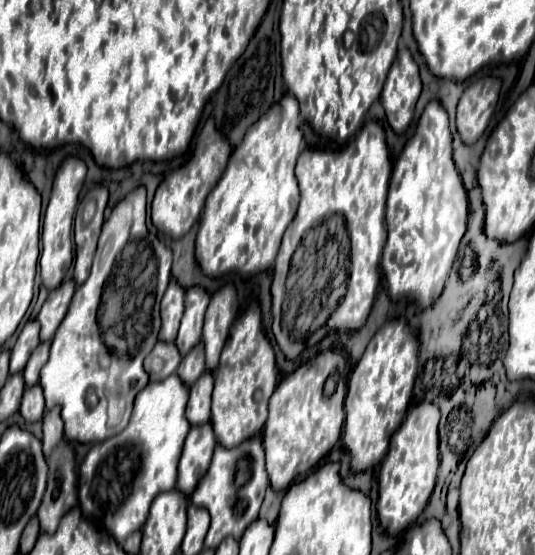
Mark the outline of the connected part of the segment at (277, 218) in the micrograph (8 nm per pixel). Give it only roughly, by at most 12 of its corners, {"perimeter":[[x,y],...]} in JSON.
{"perimeter":[[297,98],[233,150],[197,232],[207,276],[275,262],[295,216]]}

